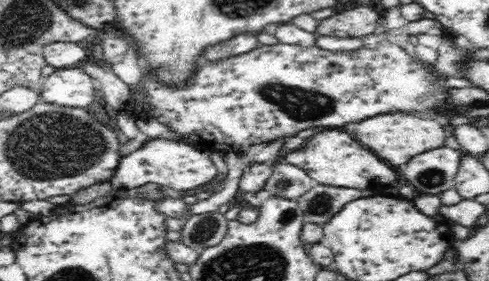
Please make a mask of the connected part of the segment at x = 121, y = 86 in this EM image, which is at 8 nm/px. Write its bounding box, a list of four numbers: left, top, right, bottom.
[80,61,133,112]

